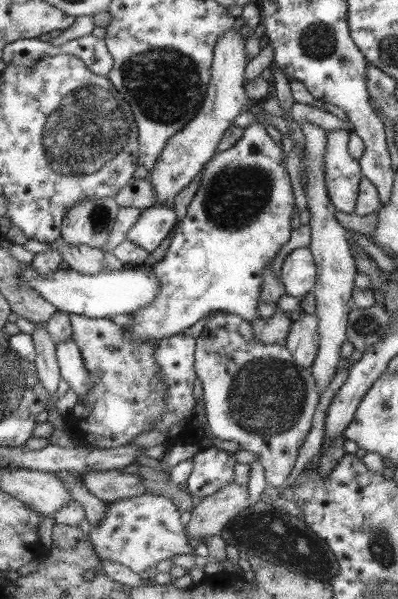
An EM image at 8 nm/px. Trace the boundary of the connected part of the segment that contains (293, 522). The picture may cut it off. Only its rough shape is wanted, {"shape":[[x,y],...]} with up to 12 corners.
{"shape":[[271,489],[221,531],[225,545],[329,583],[339,563]]}

